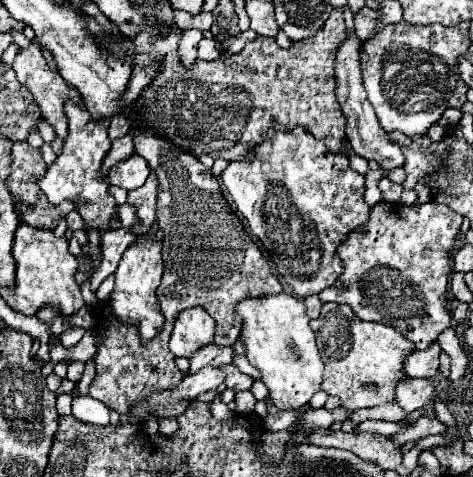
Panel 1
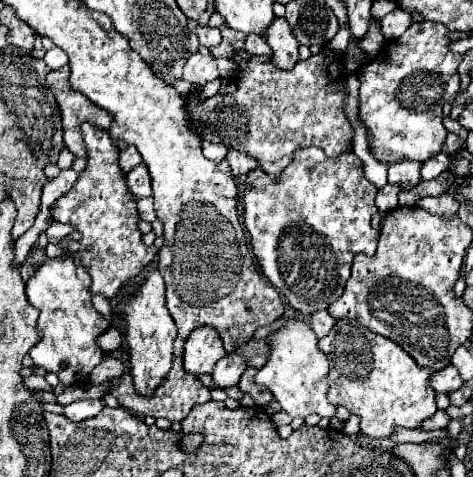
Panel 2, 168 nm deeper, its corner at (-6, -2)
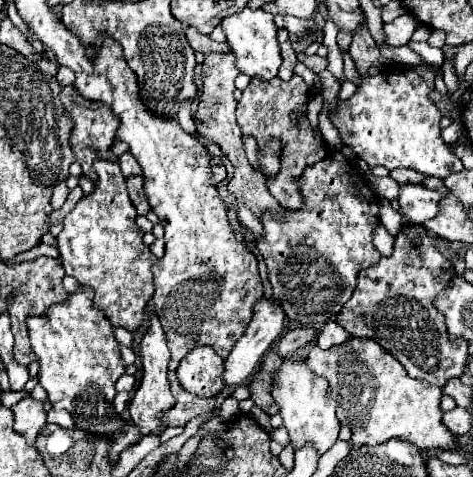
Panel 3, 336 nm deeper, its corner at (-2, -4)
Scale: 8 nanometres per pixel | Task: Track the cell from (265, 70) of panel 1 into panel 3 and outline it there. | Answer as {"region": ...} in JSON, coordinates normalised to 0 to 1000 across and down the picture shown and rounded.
{"region":[[[622,157],[613,170],[592,170],[592,161],[579,161],[575,170],[533,166],[529,178],[512,195],[512,212],[499,224],[499,254],[516,283],[533,283],[545,304],[554,304],[562,291],[584,287],[596,300],[596,354],[592,363],[567,379],[567,400],[575,413],[609,442],[638,438],[638,409],[630,371],[638,371],[643,354],[651,346],[668,346],[689,329],[689,304],[677,283],[660,279],[655,254],[647,249],[647,216],[655,208],[655,187],[638,170],[634,157]]]}

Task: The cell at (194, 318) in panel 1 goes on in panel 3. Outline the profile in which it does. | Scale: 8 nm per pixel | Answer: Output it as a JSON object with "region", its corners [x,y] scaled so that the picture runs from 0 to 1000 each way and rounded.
{"region":[[[414,727],[381,757],[372,774],[385,816],[414,832],[457,832],[474,816],[469,782],[474,757],[448,727]]]}

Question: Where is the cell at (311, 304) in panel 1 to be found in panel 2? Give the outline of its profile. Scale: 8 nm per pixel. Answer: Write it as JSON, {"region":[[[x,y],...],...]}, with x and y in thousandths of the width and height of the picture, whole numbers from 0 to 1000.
{"region":[[[668,652],[668,656],[655,665],[655,681],[664,686],[664,698],[668,698],[672,706],[685,706],[685,702],[698,694],[698,686],[706,681],[706,669],[693,660],[693,652]]]}

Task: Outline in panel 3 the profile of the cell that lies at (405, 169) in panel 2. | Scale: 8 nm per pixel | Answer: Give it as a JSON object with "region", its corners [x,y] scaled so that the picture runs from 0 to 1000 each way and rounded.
{"region":[[[850,388],[846,392],[846,430],[854,451],[871,463],[892,472],[896,463],[905,463],[909,455],[926,451],[926,430],[939,417],[934,405],[922,405],[913,396],[901,396],[892,388]]]}

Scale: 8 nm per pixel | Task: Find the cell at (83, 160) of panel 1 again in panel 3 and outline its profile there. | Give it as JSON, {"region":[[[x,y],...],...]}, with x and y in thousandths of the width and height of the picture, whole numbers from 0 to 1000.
{"region":[[[199,338],[207,384],[190,413],[173,413],[161,434],[135,455],[131,488],[123,493],[127,547],[140,577],[161,581],[178,602],[203,610],[199,639],[224,656],[241,686],[262,686],[283,698],[296,690],[309,639],[326,618],[326,593],[317,560],[330,539],[317,518],[304,514],[304,484],[288,476],[288,438],[266,405],[266,375],[249,342]]]}

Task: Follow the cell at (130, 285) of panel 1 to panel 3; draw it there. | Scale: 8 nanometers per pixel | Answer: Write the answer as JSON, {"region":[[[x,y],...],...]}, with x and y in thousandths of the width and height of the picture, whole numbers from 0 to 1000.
{"region":[[[330,660],[317,665],[317,690],[309,694],[300,719],[296,719],[296,748],[300,748],[300,769],[304,769],[304,786],[296,799],[296,811],[283,824],[279,845],[271,849],[275,857],[275,874],[279,887],[292,895],[296,916],[309,912],[342,912],[351,904],[351,891],[342,891],[342,866],[351,866],[351,857],[368,853],[368,828],[359,824],[359,803],[351,795],[351,769],[359,757],[359,732],[351,723],[351,702],[342,694],[342,681],[334,673]]]}

